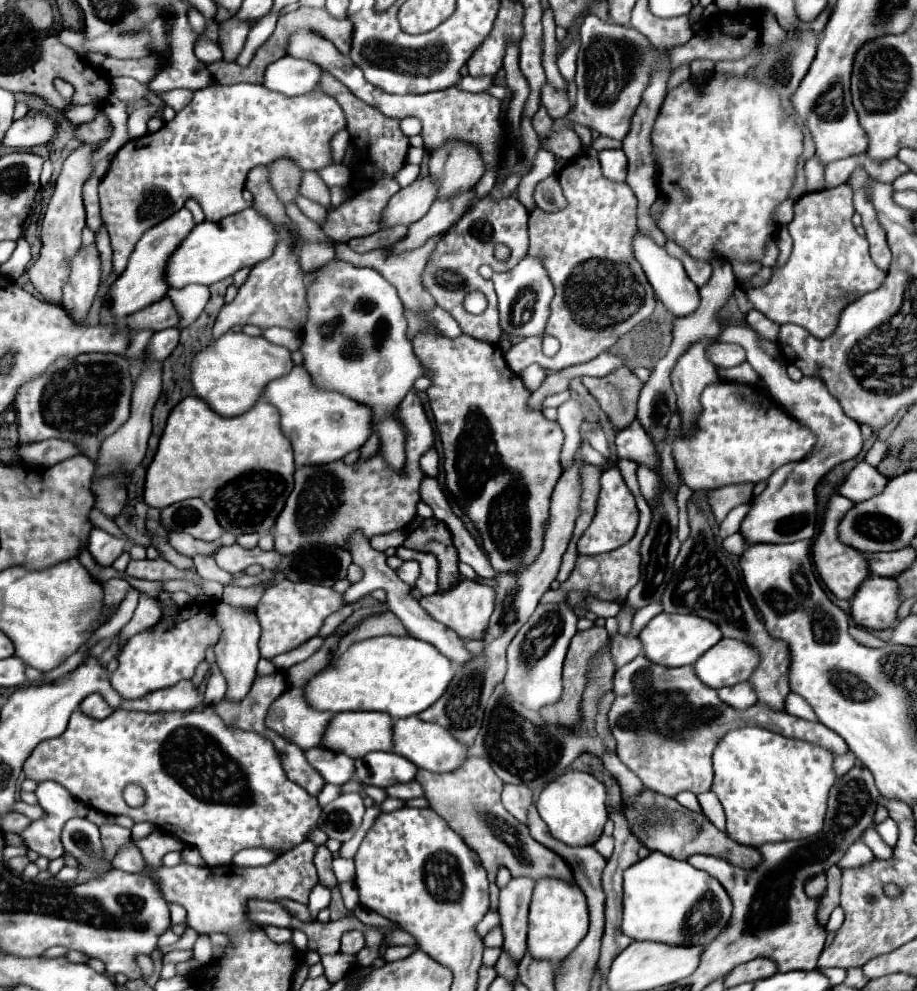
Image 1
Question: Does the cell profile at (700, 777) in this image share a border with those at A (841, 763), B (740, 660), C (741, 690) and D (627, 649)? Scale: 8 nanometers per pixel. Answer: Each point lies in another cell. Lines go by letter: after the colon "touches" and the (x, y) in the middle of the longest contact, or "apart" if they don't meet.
A: touches (841, 755)
B: touches (701, 680)
C: touches (731, 706)
D: touches (628, 662)

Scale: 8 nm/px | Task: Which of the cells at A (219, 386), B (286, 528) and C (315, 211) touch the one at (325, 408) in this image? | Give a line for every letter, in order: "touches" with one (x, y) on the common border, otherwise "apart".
A: touches (274, 379)
B: touches (318, 465)
C: apart

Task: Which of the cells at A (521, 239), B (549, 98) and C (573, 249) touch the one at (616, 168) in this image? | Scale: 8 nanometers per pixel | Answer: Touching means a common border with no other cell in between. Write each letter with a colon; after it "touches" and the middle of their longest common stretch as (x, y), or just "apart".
A: apart
B: apart
C: touches (605, 176)

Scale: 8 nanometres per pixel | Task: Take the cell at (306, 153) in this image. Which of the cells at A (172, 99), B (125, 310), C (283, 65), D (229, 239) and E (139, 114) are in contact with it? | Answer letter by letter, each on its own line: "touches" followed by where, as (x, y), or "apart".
A: touches (188, 103)
B: touches (144, 233)
C: touches (285, 94)
D: touches (228, 215)
E: touches (139, 136)

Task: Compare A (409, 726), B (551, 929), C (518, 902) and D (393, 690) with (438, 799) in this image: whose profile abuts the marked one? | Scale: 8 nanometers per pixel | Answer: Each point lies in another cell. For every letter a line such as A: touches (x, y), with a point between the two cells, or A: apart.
A: touches (442, 772)
B: touches (557, 879)
C: touches (525, 877)
D: apart

